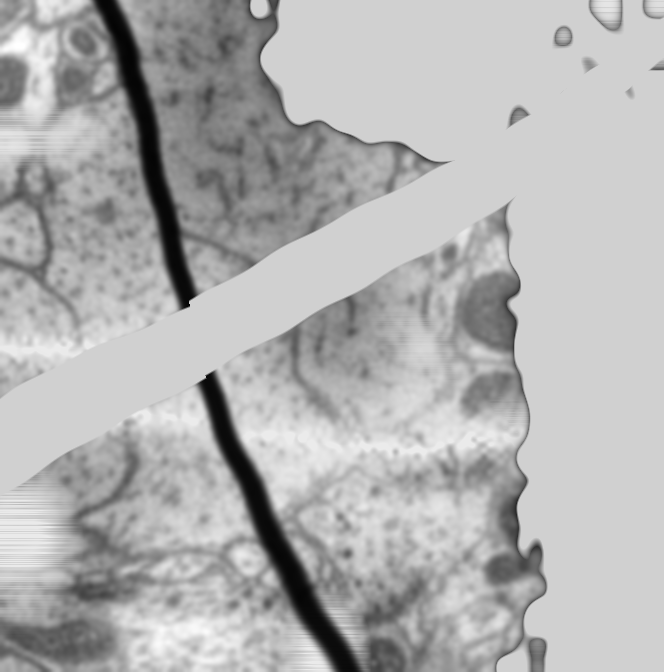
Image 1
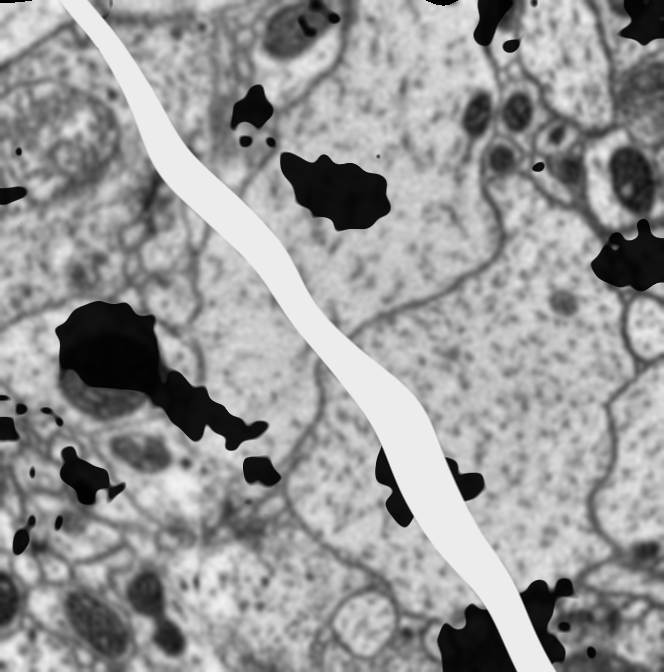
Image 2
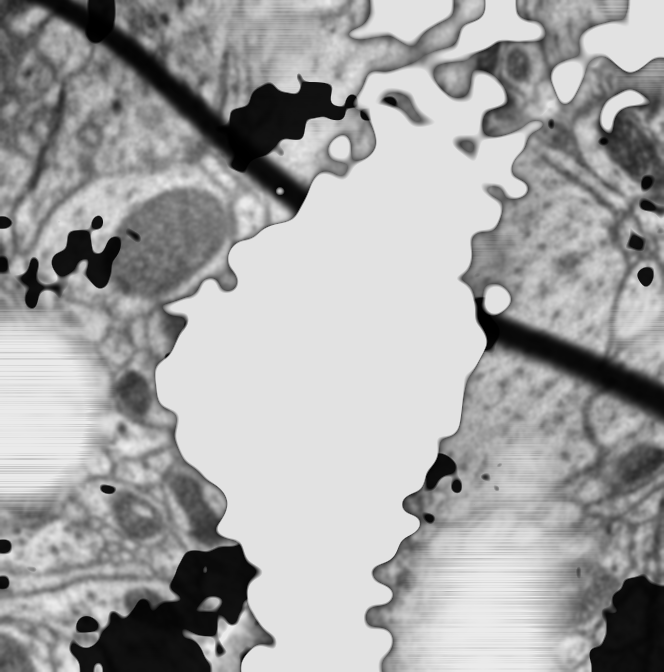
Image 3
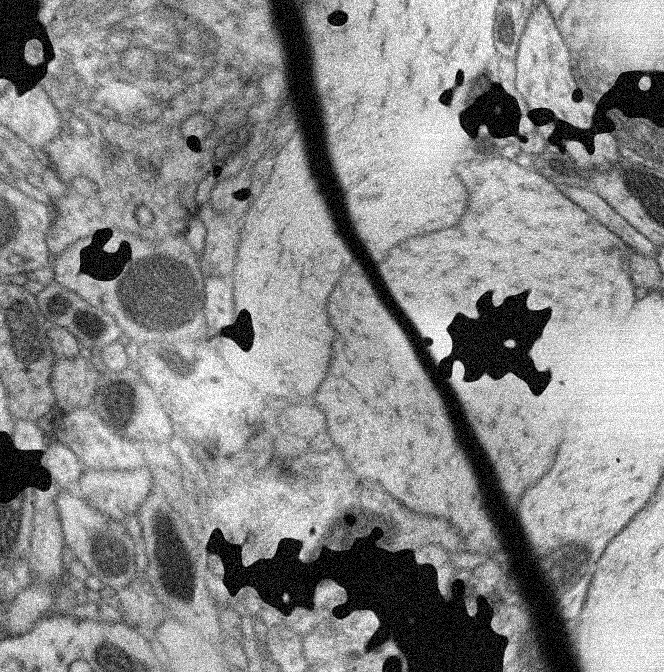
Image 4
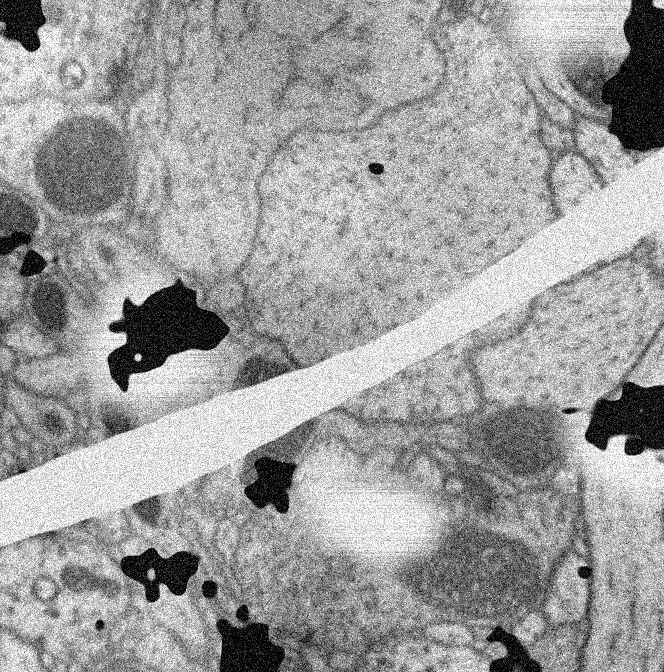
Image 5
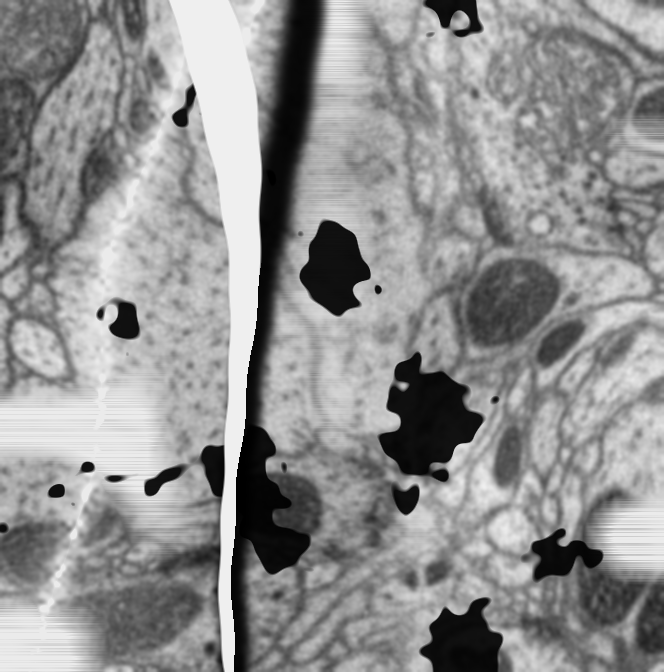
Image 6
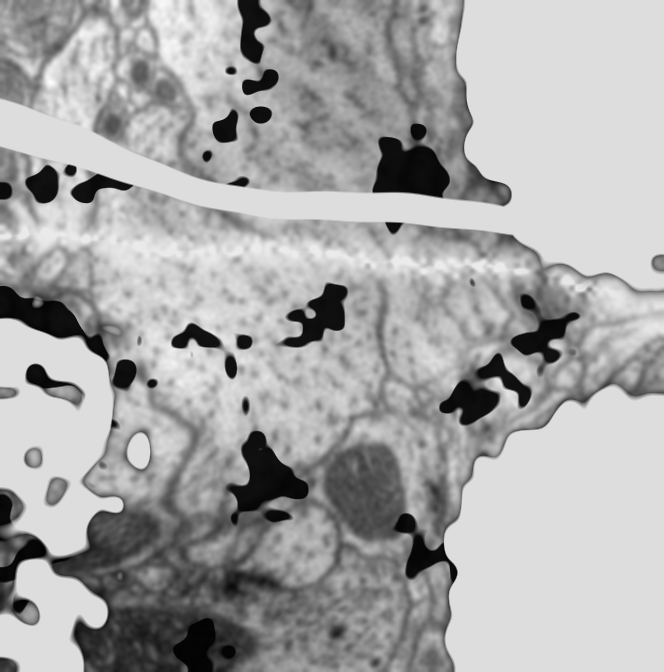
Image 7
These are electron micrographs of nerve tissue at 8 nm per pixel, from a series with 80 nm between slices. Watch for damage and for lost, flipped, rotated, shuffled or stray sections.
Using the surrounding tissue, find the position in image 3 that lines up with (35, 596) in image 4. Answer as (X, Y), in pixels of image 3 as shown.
(68, 556)

